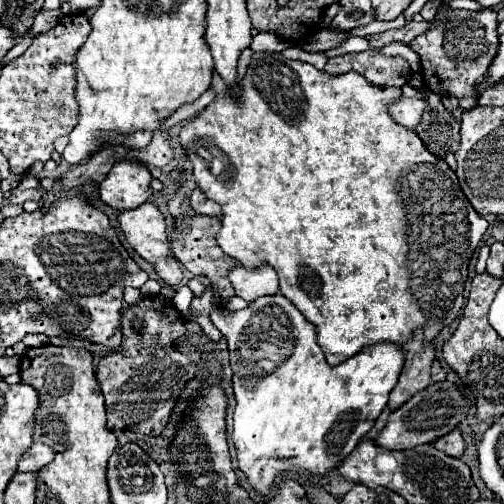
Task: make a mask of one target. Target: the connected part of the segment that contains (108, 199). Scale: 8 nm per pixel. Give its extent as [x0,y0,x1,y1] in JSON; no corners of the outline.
[99,160,153,212]

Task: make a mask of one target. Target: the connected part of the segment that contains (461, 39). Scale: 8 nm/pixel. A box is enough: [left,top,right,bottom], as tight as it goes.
[411,10,499,98]

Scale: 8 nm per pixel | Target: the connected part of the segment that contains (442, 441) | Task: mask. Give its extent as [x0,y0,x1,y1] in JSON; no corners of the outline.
[435,430,465,458]

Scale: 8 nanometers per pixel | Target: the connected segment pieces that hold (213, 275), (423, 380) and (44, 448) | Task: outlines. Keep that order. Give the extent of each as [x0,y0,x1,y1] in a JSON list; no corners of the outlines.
[[171,208,237,306],[389,332,435,408],[19,442,55,472]]

